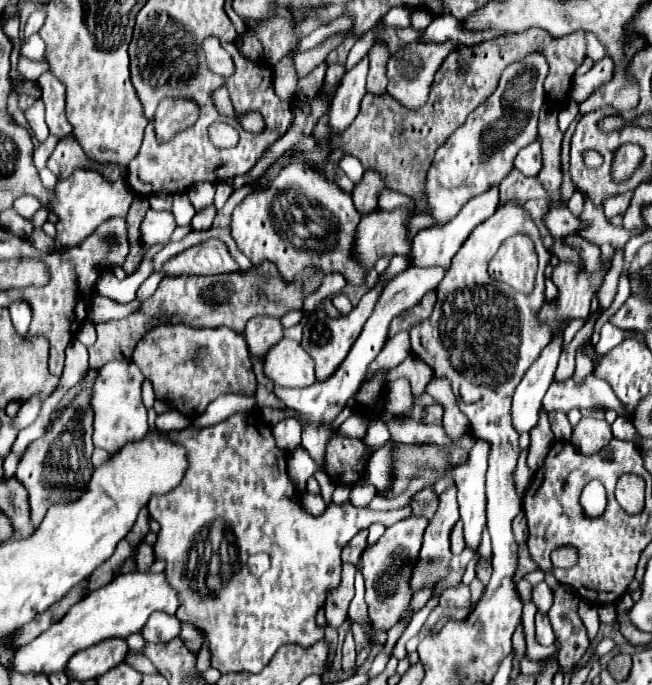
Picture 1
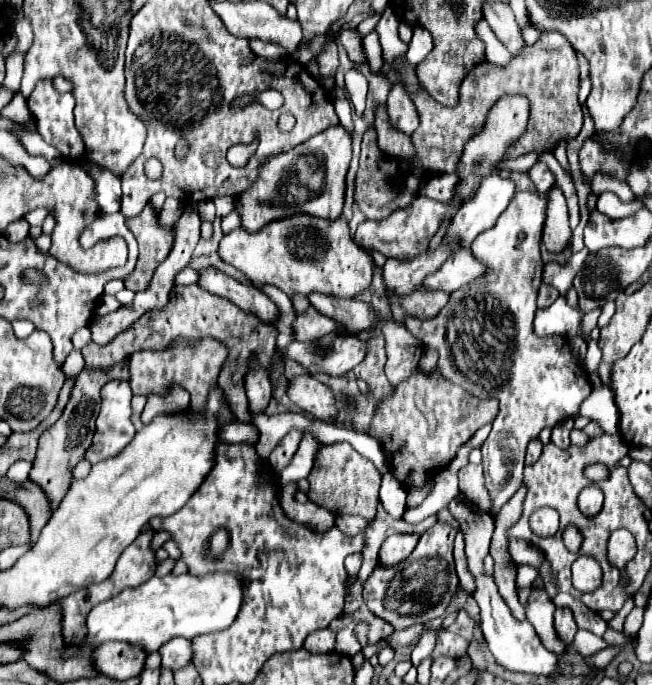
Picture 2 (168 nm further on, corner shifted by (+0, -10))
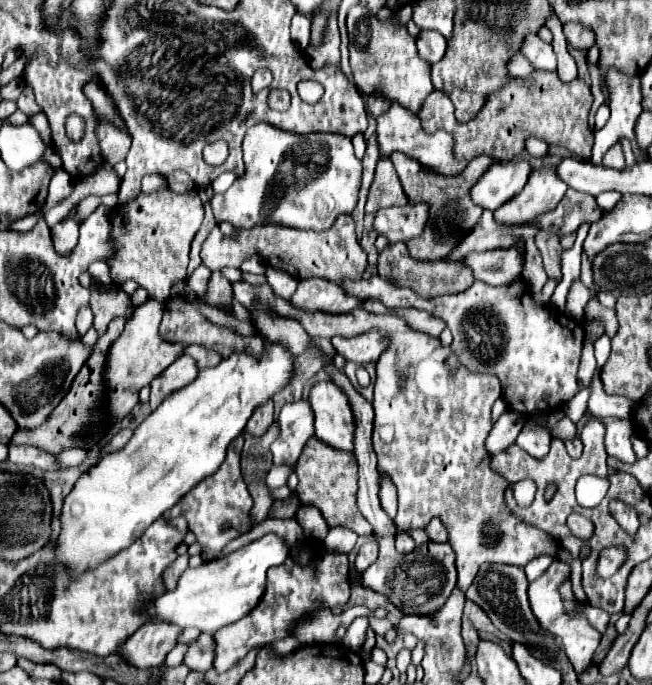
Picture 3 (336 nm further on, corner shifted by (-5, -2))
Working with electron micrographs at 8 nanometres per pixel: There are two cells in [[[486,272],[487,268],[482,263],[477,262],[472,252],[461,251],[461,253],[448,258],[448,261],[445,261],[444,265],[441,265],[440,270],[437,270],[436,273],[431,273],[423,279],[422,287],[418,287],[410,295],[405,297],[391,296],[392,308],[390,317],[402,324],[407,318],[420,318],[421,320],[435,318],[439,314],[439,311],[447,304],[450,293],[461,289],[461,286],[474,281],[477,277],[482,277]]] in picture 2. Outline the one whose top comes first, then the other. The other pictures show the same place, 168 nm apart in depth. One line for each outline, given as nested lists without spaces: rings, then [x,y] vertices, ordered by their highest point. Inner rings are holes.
[[[461,251],[448,258],[440,270],[423,279],[422,287],[428,290],[440,290],[445,293],[461,289],[461,286],[482,277],[487,268],[473,257],[470,251]]]
[[[418,287],[405,297],[391,296],[390,317],[402,324],[407,318],[430,320],[435,318],[439,311],[445,307],[449,296],[450,293],[445,293],[445,291],[428,290],[424,287]]]

